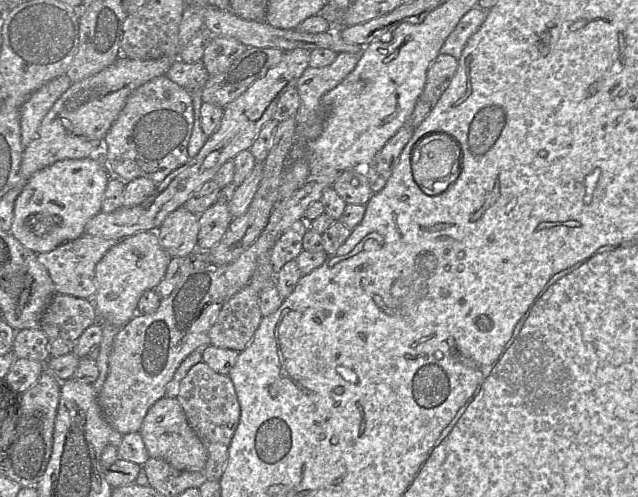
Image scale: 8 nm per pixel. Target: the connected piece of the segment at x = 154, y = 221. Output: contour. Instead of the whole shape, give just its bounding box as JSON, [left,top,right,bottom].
[84,48,310,240]

